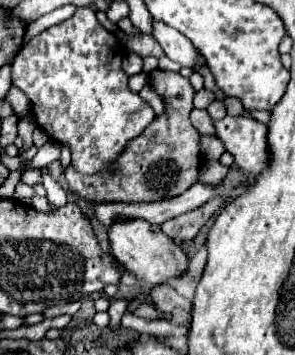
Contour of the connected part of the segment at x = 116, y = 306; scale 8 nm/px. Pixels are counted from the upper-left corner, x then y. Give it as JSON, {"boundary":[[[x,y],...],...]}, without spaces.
{"boundary":[[[111,300],[111,306],[109,306],[109,316],[111,316],[111,328],[119,328],[119,320],[121,320],[121,316],[125,314],[125,310],[127,310],[127,306],[131,304],[131,300]]]}

